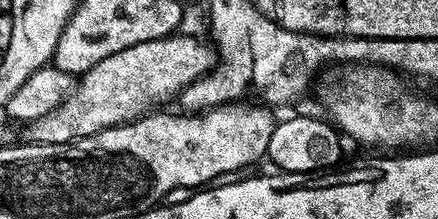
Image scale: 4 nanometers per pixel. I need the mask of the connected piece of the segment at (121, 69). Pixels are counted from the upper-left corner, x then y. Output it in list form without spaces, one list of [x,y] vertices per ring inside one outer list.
[[[173,34],[150,42],[138,42],[138,46],[126,46],[126,50],[110,54],[110,58],[102,58],[98,66],[79,77],[71,96],[66,102],[62,102],[62,106],[50,110],[50,114],[42,114],[42,118],[27,125],[27,139],[33,144],[69,144],[107,128],[116,128],[119,124],[131,124],[140,117],[149,115],[153,110],[167,105],[164,104],[167,100],[175,101],[185,88],[190,87],[195,80],[207,76],[218,63],[217,49],[205,40],[200,36]]]

